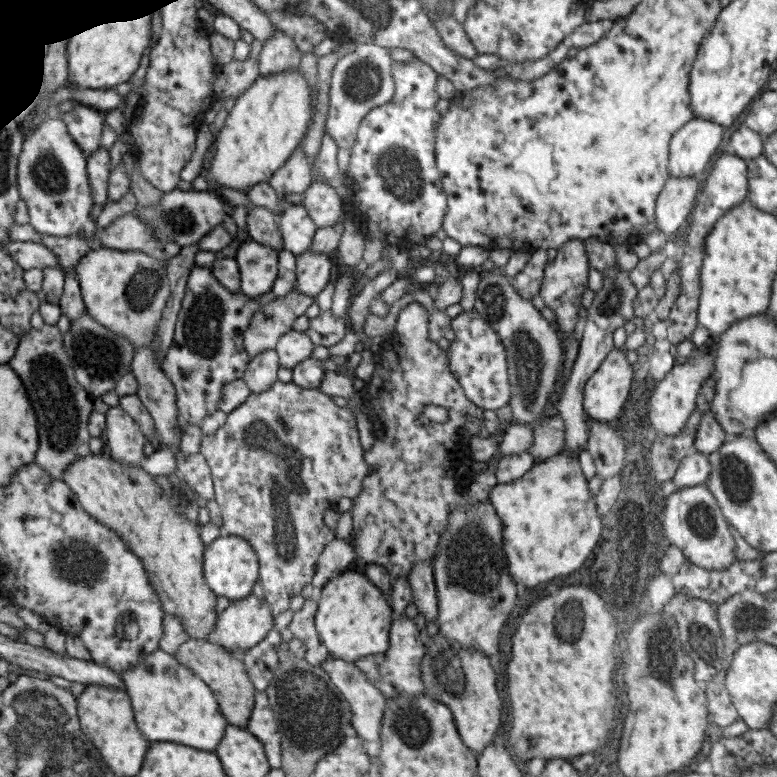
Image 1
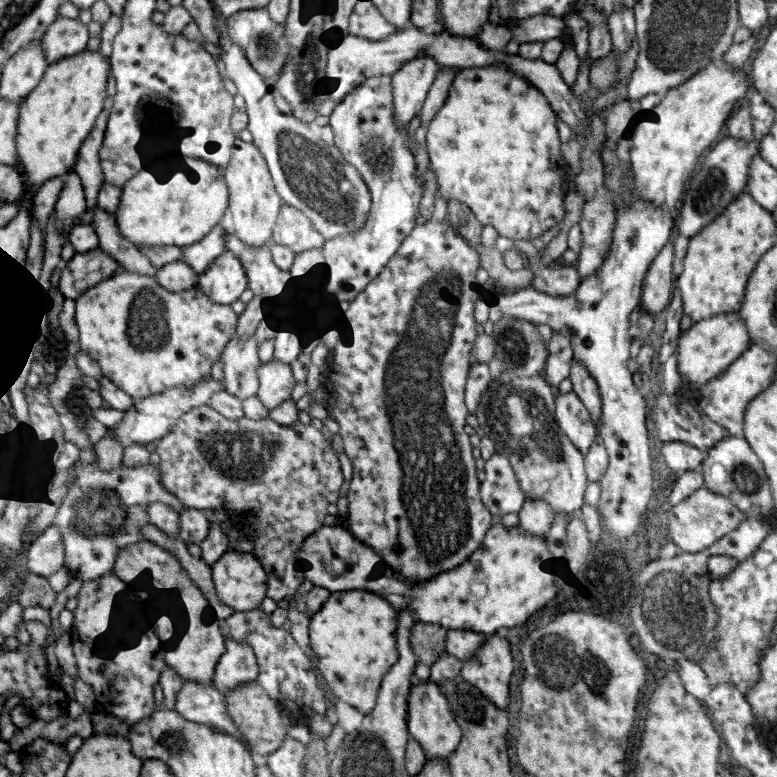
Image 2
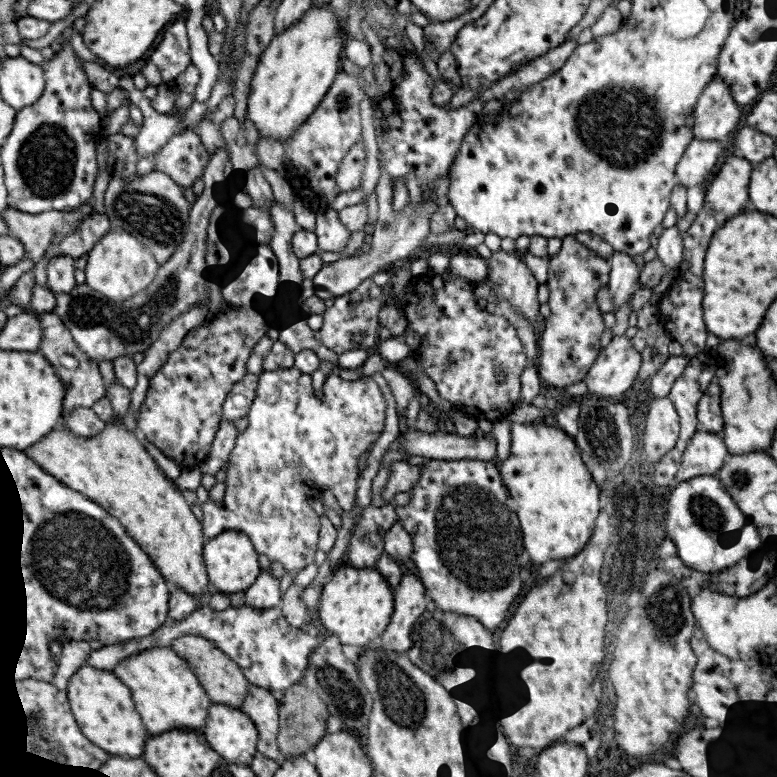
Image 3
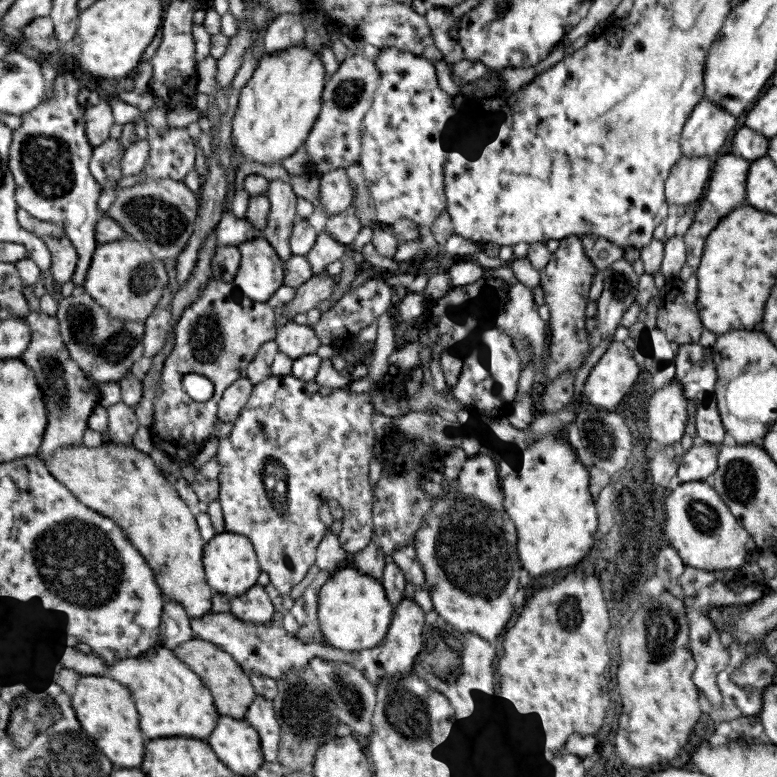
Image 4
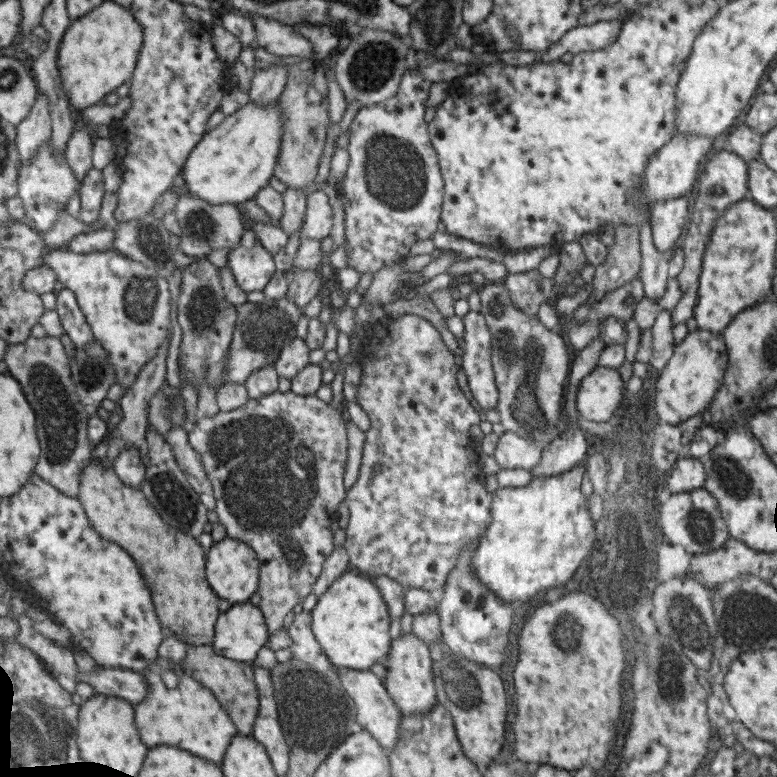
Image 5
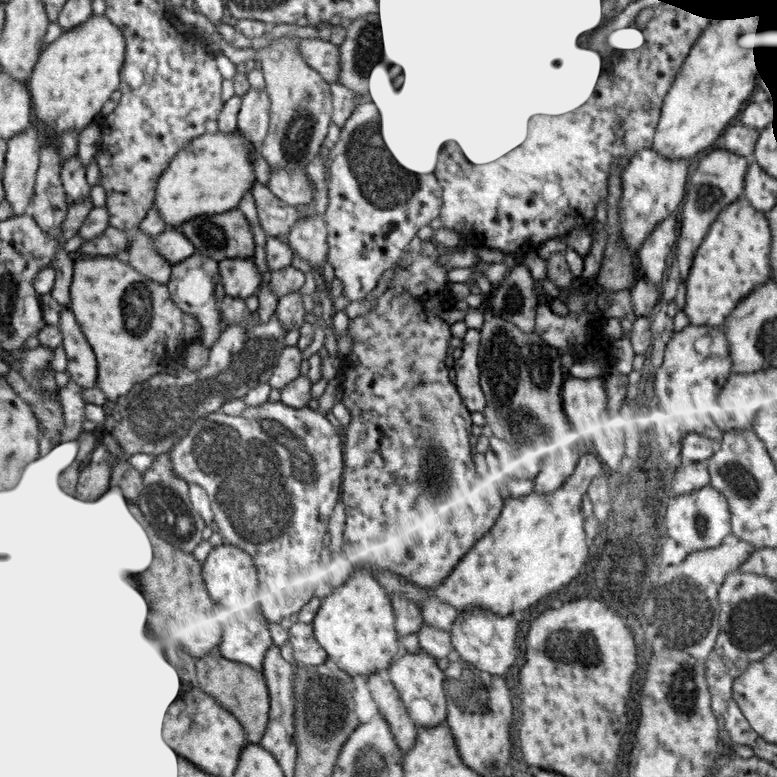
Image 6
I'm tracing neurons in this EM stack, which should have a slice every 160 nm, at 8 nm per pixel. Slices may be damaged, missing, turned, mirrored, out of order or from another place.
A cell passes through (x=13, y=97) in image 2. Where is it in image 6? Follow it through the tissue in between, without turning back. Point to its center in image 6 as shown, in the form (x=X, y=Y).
(x=19, y=45)

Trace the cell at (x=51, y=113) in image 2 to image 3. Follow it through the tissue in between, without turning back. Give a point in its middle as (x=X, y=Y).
(x=125, y=21)

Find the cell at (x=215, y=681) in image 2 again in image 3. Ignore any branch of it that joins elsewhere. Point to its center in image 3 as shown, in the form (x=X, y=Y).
(x=264, y=594)

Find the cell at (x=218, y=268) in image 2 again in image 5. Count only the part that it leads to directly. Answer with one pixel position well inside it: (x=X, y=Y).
(x=252, y=267)

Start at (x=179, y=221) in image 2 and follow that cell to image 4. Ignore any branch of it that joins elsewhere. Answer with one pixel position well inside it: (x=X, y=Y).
(x=278, y=105)

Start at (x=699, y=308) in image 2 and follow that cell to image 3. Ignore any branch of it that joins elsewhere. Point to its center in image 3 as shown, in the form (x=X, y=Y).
(x=749, y=262)

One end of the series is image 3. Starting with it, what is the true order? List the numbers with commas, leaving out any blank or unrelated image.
3, 4, 1, 5, 6, 2

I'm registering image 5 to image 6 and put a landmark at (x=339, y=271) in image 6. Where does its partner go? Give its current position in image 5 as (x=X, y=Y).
(x=344, y=269)

